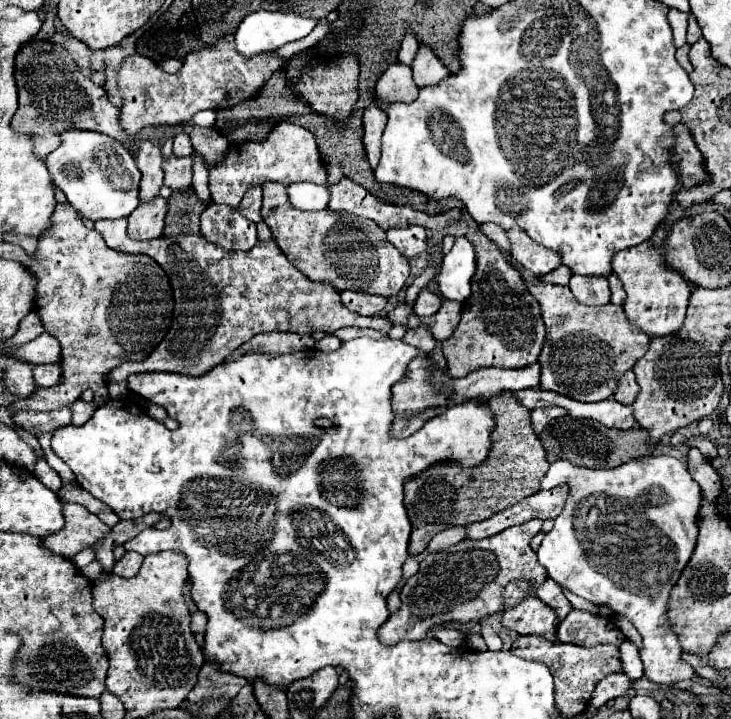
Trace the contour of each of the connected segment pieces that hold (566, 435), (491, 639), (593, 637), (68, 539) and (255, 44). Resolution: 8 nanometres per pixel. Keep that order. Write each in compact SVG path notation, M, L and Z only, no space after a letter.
M569 415L565 417L557 417L553 419L543 433L539 435L541 445L545 447L547 453L547 461L553 463L557 459L565 459L571 461L573 465L581 465L581 467L593 467L593 469L603 469L603 467L619 467L625 461L633 459L633 457L643 457L643 455L651 455L655 445L647 445L645 443L645 433L643 429L609 429L597 421L591 419L571 419Z
M482 624L481 635L483 639L485 639L485 643L487 643L487 647L489 647L491 651L499 651L499 649L503 647L499 635L497 635L497 633L495 633L488 624Z
M571 609L571 613L557 625L557 639L581 647L593 647L597 643L619 645L625 635L607 617Z
M63 503L63 517L65 525L57 533L41 537L41 545L59 557L71 559L111 533L111 527L97 515L89 513L83 505Z
M281 11L249 13L235 33L237 51L243 57L253 57L263 51L275 51L285 43L307 37L317 27L315 19Z

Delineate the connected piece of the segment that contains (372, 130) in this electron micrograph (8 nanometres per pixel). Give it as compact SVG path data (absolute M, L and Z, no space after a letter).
M369 105L363 111L363 129L365 129L365 151L367 151L367 159L371 163L371 167L375 169L377 161L379 161L379 153L381 153L381 135L387 123L387 115L377 107L377 105Z

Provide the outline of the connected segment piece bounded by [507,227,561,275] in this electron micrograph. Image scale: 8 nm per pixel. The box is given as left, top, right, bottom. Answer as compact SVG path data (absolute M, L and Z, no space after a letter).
M509 229L507 237L511 241L511 255L515 257L515 261L519 261L531 273L545 275L553 271L557 265L561 265L559 253L535 243L523 229Z

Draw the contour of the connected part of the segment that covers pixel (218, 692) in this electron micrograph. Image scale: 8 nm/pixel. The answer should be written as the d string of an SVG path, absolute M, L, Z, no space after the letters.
M207 661L199 671L197 687L189 693L187 701L205 703L213 699L231 699L245 683L247 681L243 681L243 677L231 675L229 671L223 671L217 663L213 665L213 661Z

